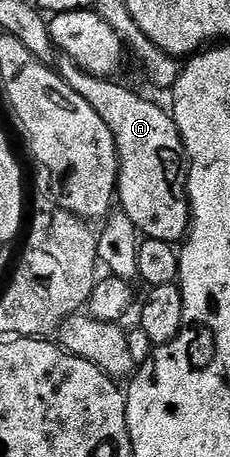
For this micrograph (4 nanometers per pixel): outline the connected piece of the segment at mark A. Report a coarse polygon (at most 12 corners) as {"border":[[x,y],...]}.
{"border":[[60,57],[57,72],[109,124],[117,202],[144,239],[191,224],[174,117]]}

